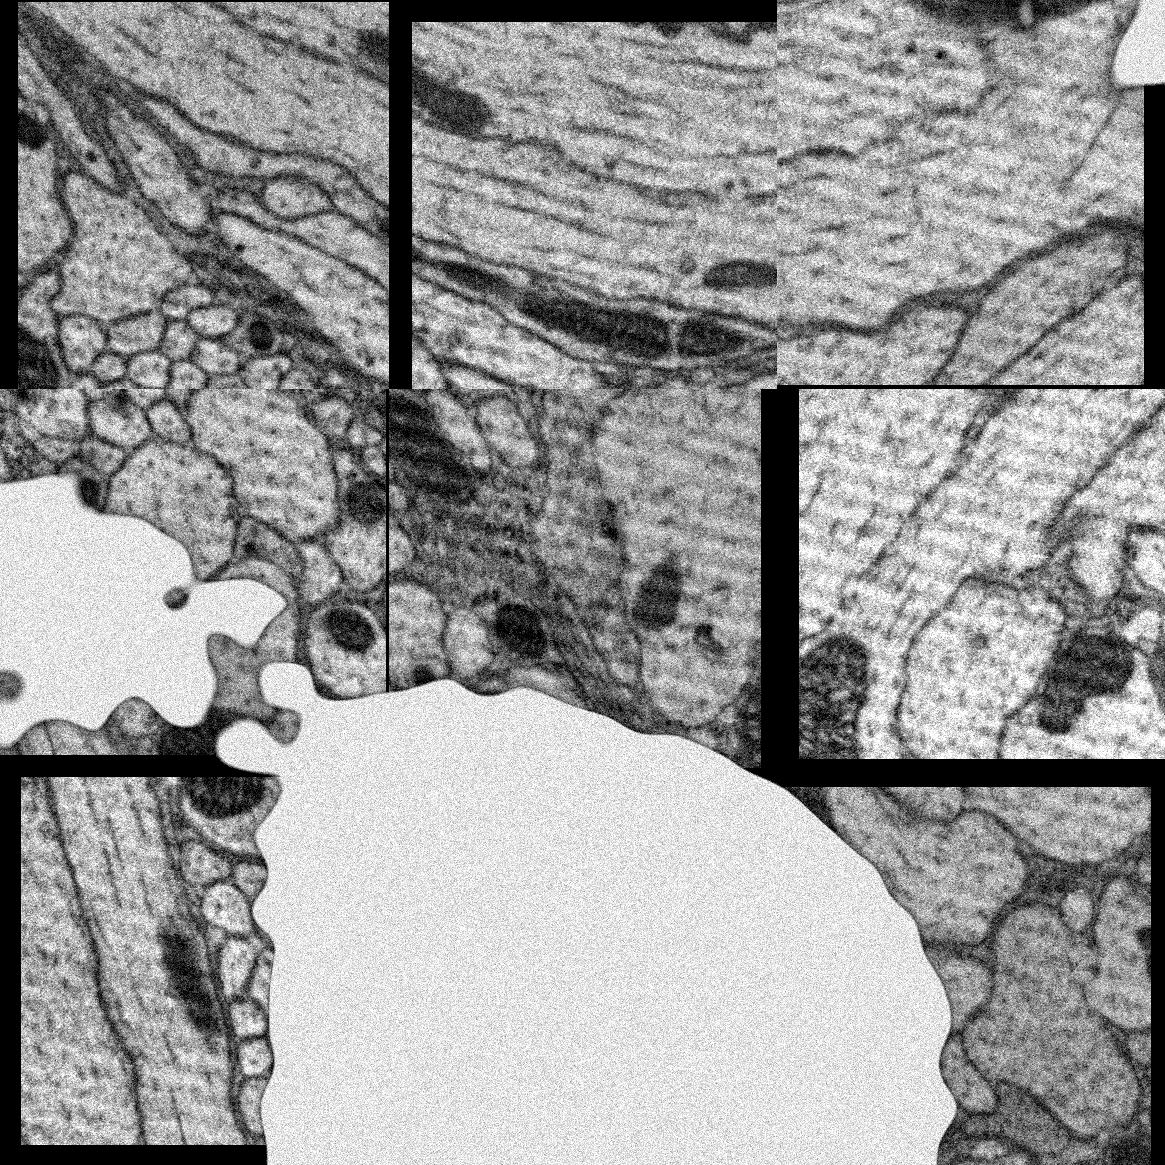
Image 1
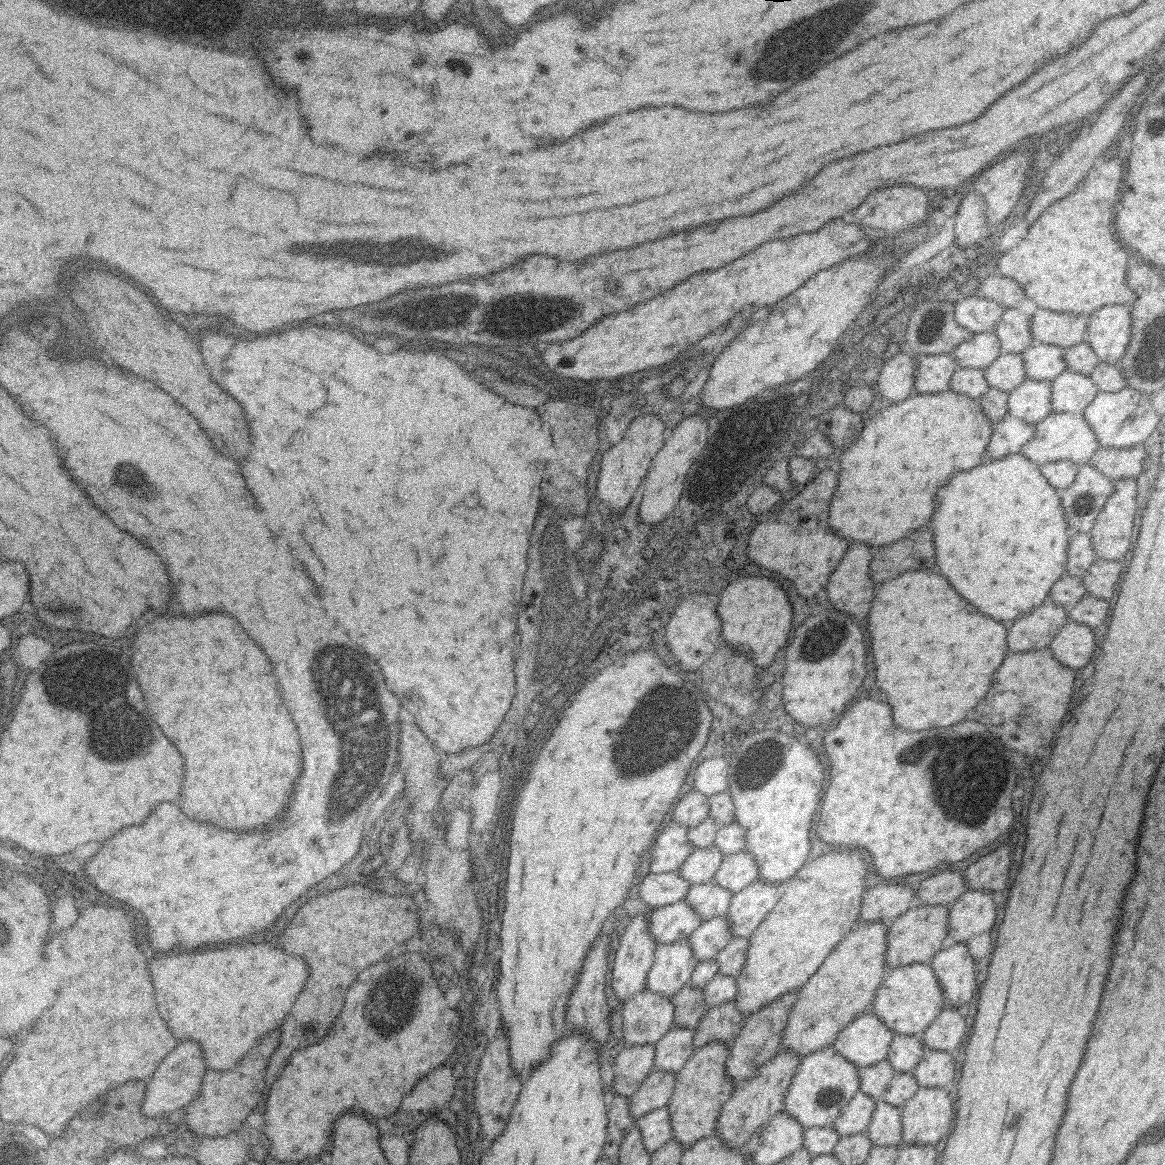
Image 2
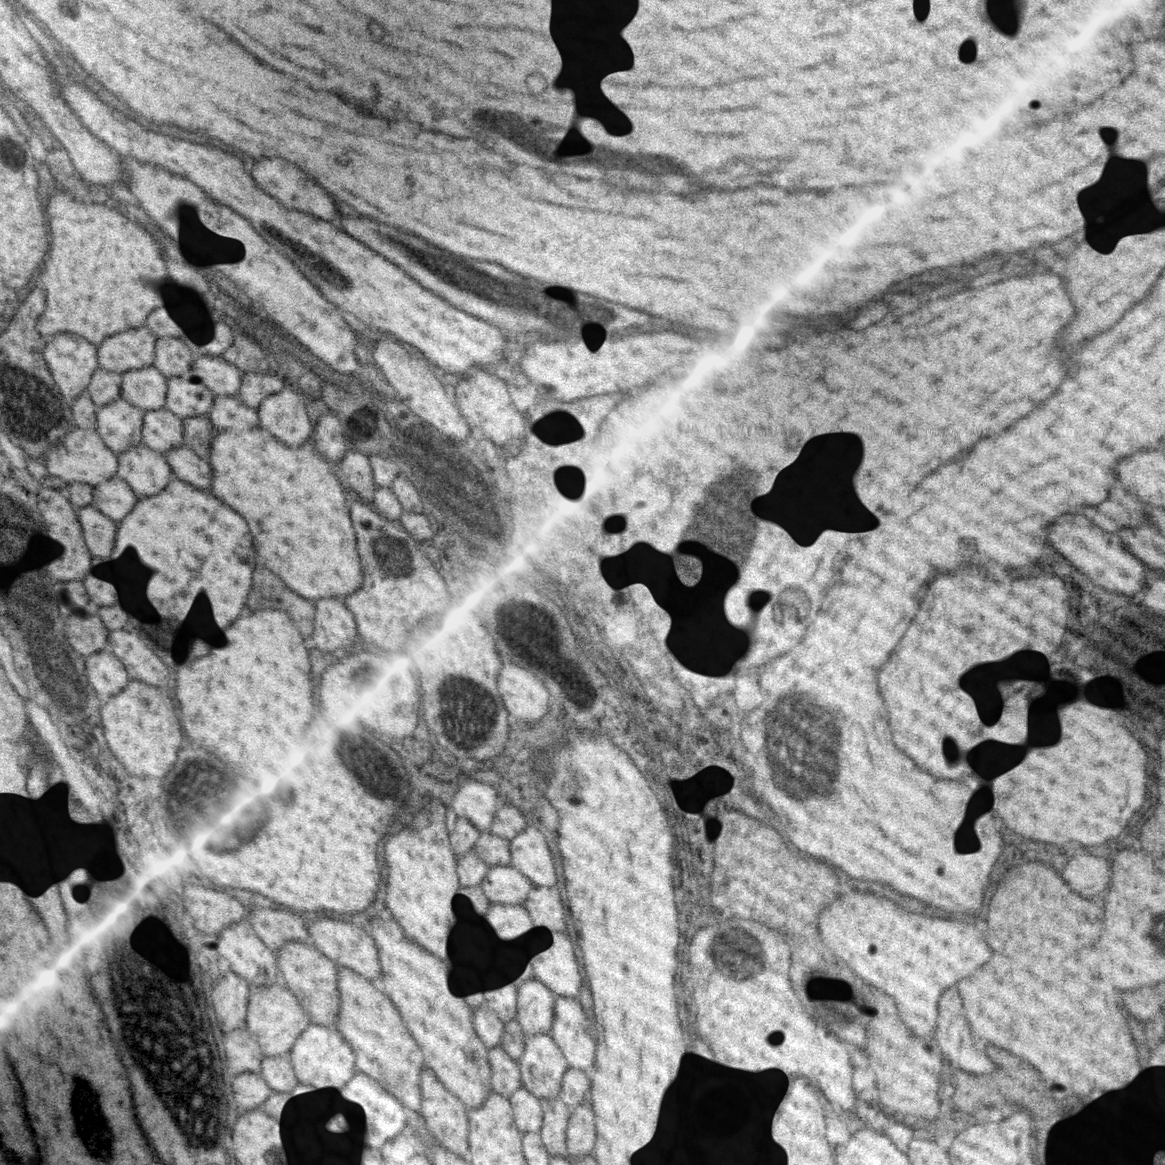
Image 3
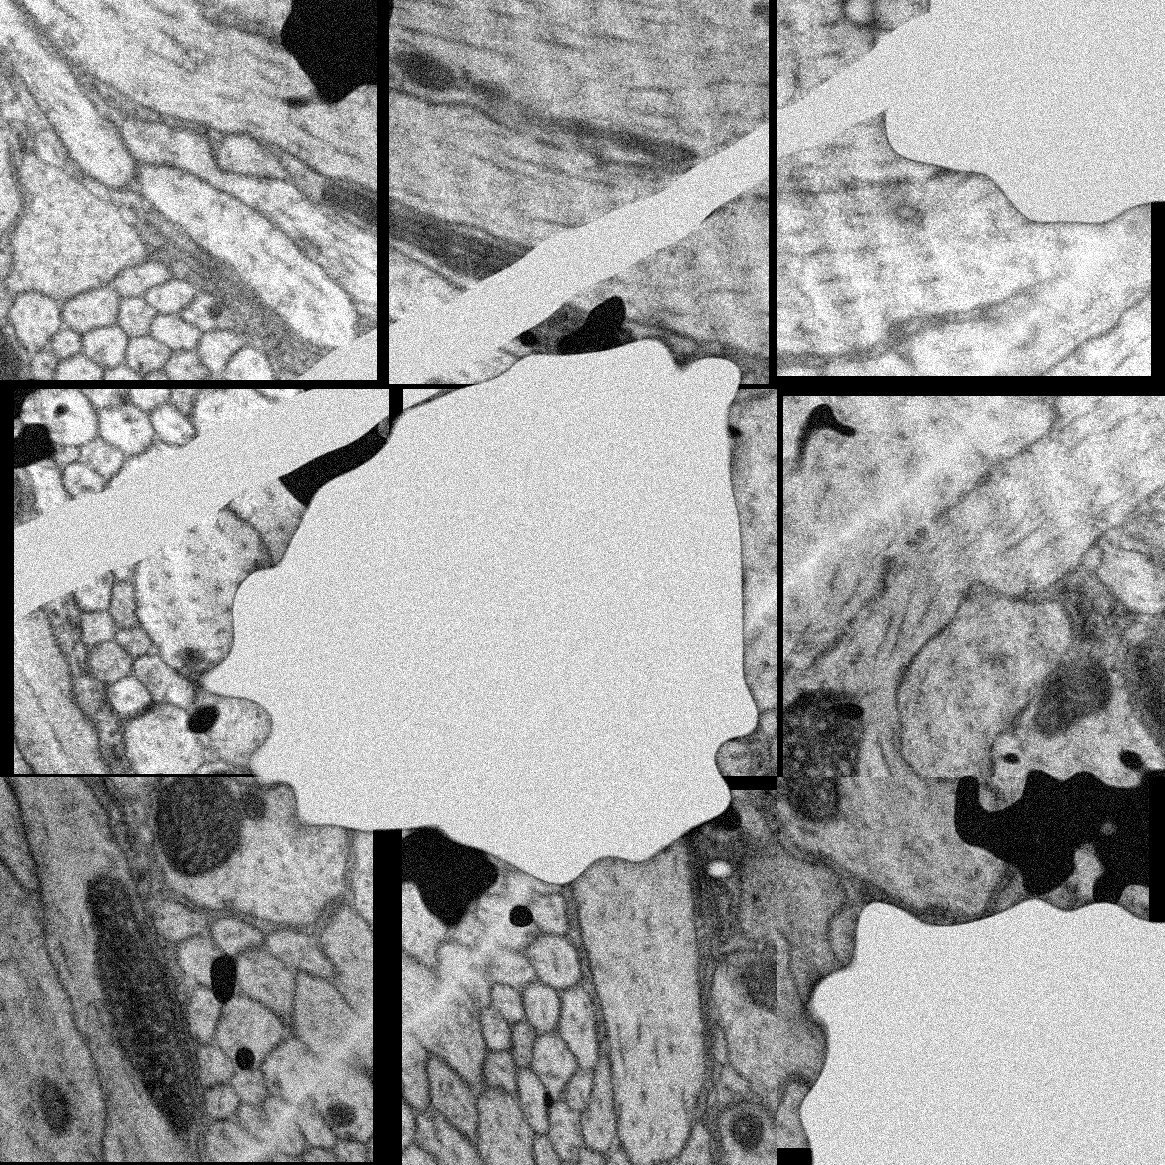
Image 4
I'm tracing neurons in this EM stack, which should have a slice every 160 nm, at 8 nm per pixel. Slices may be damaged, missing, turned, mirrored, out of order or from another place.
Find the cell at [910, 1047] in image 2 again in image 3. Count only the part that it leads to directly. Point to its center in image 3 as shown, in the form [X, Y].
[277, 1070]

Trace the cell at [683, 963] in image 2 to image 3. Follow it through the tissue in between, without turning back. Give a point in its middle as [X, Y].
[535, 1006]

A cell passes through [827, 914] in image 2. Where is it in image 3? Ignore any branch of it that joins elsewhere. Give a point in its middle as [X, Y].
[425, 993]

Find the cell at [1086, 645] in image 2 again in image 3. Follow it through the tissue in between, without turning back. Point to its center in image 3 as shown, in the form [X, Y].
[104, 669]

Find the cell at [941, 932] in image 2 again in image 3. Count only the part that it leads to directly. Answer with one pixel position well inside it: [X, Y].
[312, 978]

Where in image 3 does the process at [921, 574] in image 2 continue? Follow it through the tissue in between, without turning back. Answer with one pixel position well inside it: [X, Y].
[245, 703]

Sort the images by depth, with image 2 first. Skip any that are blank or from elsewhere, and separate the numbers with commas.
2, 1, 4, 3

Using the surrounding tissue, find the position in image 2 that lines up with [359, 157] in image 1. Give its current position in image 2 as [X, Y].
[822, 156]

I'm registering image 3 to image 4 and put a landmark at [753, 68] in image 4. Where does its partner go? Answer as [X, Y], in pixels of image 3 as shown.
[772, 87]

